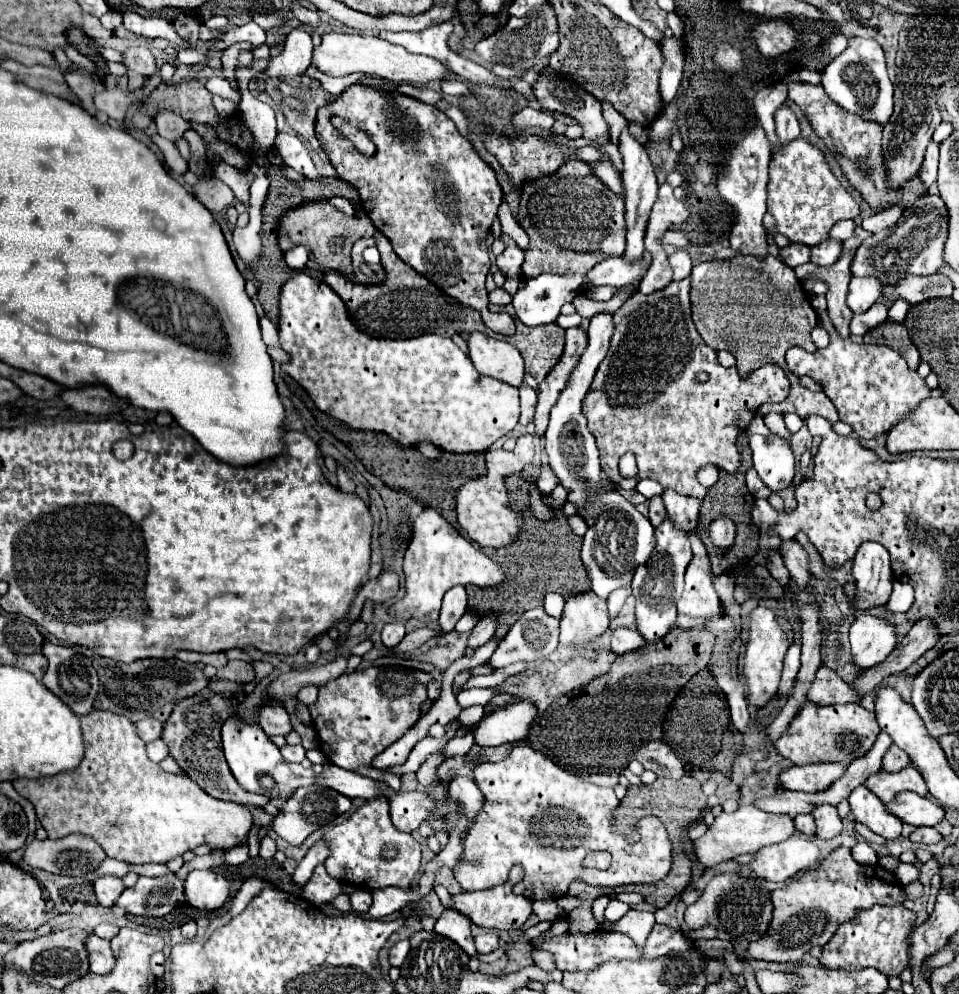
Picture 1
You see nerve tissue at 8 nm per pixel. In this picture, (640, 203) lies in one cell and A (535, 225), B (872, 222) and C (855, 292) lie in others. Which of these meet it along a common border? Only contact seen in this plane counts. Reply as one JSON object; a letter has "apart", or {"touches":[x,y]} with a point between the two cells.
{"A":{"touches":[625,225]},"B":"apart","C":"apart"}

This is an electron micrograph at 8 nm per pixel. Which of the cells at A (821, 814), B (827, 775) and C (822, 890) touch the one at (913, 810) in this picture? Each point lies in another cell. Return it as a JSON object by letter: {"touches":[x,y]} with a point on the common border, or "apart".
{"A":"apart","B":"apart","C":"apart"}

